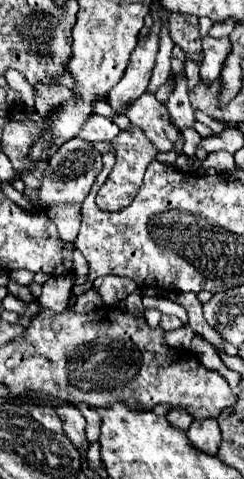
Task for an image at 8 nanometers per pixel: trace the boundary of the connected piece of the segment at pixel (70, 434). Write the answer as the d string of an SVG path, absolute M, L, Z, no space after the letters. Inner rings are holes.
M69 402L59 404L55 410L57 410L59 418L63 420L63 428L65 428L67 438L77 448L87 448L87 442L85 442L85 418L81 416L81 412L75 406L71 406Z

